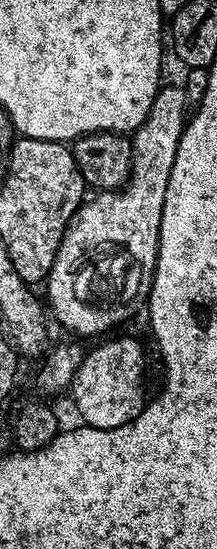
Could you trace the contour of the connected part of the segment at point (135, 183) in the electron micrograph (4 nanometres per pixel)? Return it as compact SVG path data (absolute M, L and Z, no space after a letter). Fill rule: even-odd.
M168 83L161 84L160 90L156 92L156 98L154 99L154 103L150 107L150 115L146 115L146 119L138 128L136 132L131 134L130 140L132 143L132 174L128 176L128 180L124 182L123 186L118 189L114 189L111 191L100 191L95 194L96 198L91 201L91 199L85 200L83 204L81 204L80 208L76 211L76 216L73 217L72 222L68 225L68 230L64 233L64 238L62 239L62 243L58 247L58 255L54 259L54 267L50 267L50 271L48 272L48 280L46 282L46 288L48 288L48 301L46 297L46 305L50 310L51 316L52 313L56 316L56 321L61 325L64 329L69 329L72 333L77 333L80 337L96 337L99 338L101 335L108 335L113 332L111 331L115 325L120 325L124 320L127 319L131 313L136 313L145 308L146 302L148 300L148 292L150 291L150 287L152 286L152 277L156 274L156 249L160 246L160 224L162 223L162 207L166 203L166 187L170 183L170 171L174 167L174 159L178 155L178 143L182 139L182 135L184 134L184 127L186 124L186 113L184 117L184 109L187 110L189 108L188 97L185 95L183 88L179 84L176 85L168 85ZM118 241L130 241L128 243L128 261L122 257L122 255L118 255ZM78 261L122 261L124 266L128 268L128 282L126 283L126 291L124 292L124 298L118 299L118 301L114 301L118 307L112 307L112 309L108 309L104 303L100 303L100 299L98 299L98 295L94 295L94 287L92 287L92 277L94 277L94 273L92 273L92 269L90 267L76 267L78 265Z

